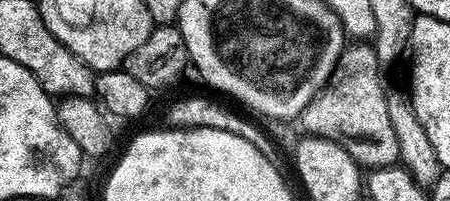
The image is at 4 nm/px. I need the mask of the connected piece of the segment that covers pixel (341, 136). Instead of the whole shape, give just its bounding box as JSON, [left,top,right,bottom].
[299,44,401,171]

